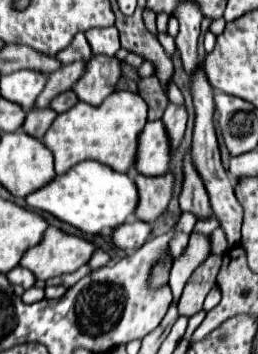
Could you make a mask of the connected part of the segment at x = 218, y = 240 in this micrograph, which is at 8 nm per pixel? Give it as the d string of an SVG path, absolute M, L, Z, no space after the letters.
M218 227L218 229L212 233L212 253L218 253L218 255L222 255L226 249L228 249L226 235L224 235L224 231Z

